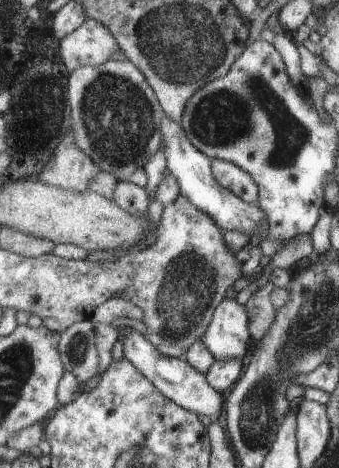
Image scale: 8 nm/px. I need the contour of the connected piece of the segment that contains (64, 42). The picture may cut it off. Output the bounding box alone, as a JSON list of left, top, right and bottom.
[59,18,120,70]

